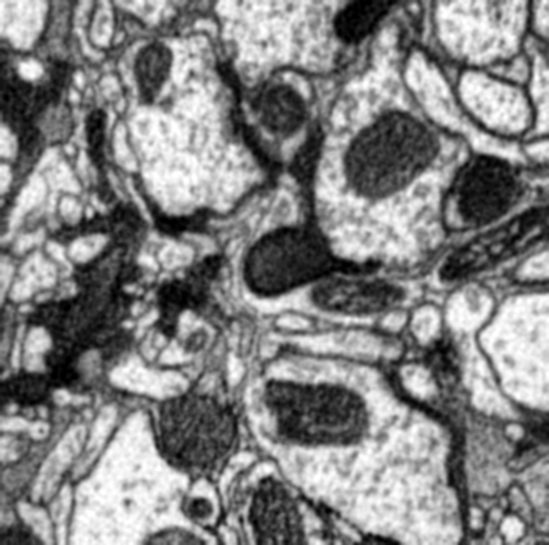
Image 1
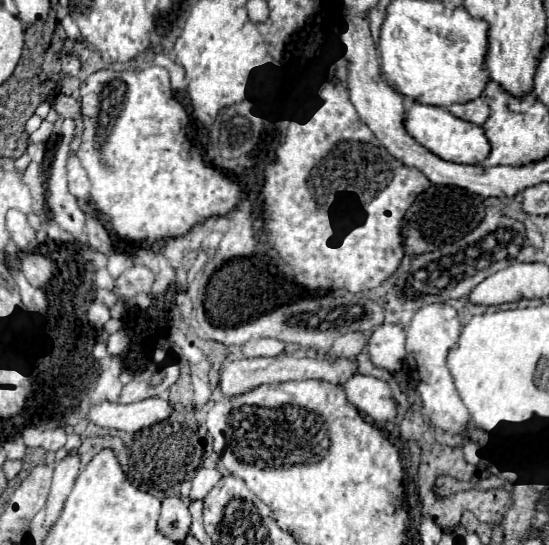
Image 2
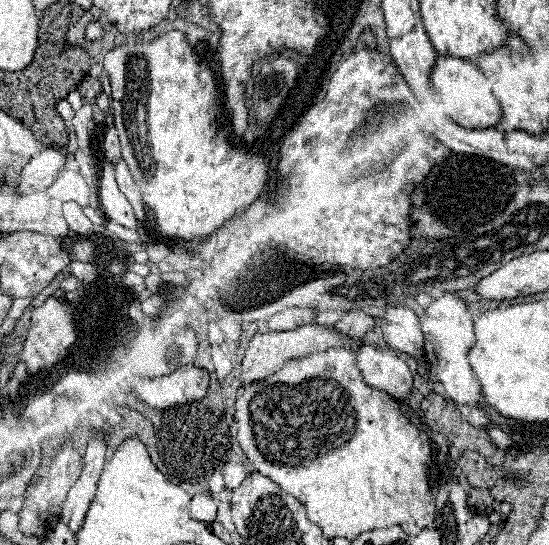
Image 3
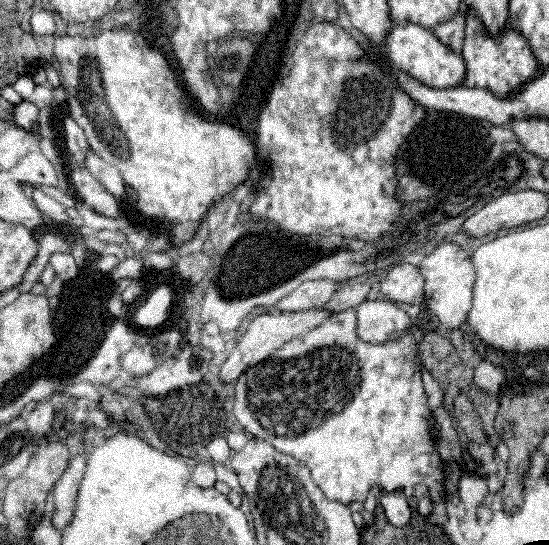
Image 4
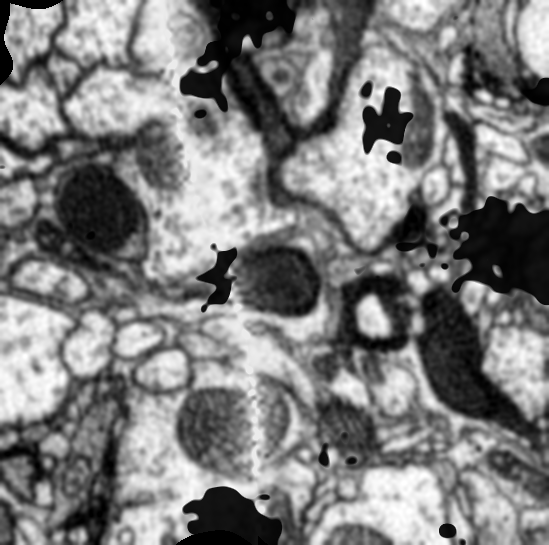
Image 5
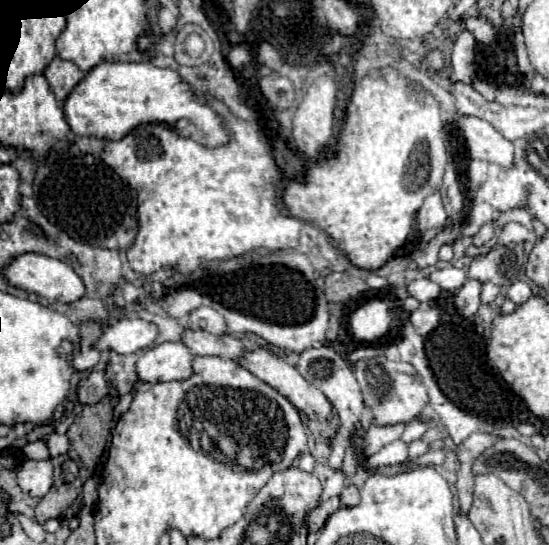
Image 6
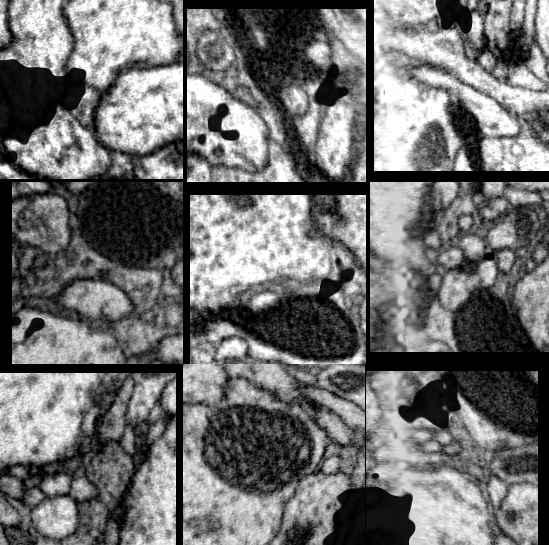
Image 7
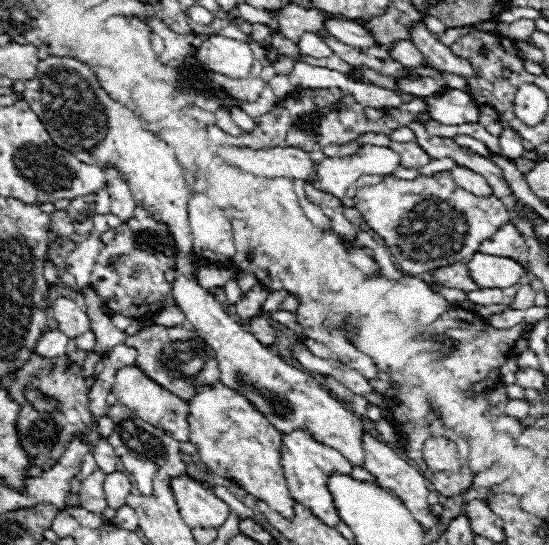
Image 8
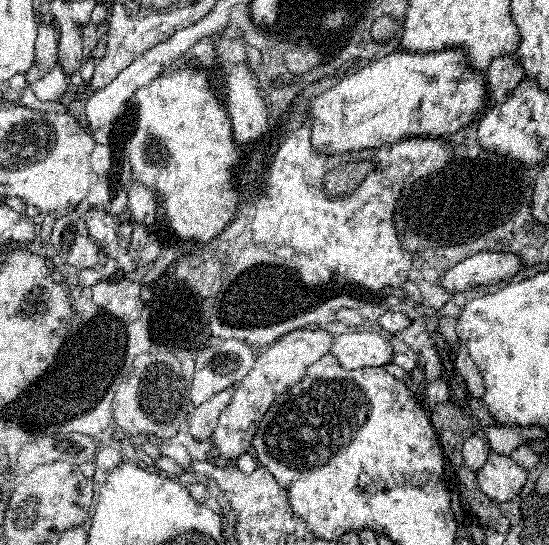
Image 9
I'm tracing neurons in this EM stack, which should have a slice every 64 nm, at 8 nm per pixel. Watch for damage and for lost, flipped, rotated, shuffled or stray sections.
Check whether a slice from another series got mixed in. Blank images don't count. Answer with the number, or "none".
8

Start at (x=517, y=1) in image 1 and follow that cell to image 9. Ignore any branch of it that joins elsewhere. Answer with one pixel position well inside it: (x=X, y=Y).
(x=465, y=6)

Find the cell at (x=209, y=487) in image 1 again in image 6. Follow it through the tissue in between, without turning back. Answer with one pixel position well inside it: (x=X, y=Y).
(x=351, y=497)

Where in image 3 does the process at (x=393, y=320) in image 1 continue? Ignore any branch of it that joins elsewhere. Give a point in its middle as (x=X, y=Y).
(x=355, y=324)

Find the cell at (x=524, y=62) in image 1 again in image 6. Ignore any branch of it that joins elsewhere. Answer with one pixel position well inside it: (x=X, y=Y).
(x=64, y=76)

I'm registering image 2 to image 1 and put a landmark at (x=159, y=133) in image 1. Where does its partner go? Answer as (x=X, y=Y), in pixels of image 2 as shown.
(x=113, y=153)

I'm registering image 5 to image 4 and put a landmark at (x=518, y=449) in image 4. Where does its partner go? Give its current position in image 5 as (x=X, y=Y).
(x=28, y=503)

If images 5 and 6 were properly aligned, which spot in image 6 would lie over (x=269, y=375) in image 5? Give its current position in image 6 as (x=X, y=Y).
(x=270, y=381)

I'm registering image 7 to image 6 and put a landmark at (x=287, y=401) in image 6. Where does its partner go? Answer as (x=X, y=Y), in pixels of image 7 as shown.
(x=315, y=412)

